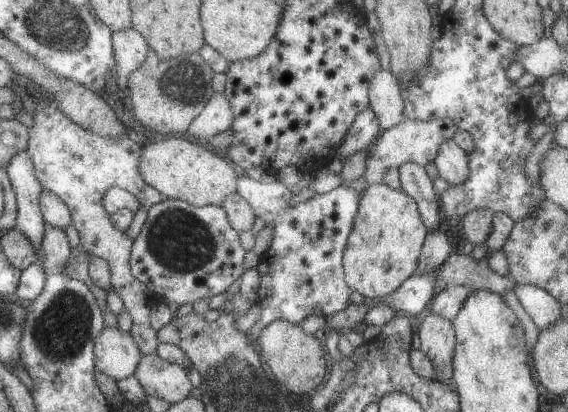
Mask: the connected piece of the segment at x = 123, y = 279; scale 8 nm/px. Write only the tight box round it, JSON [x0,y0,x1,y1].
[28,95,166,355]

